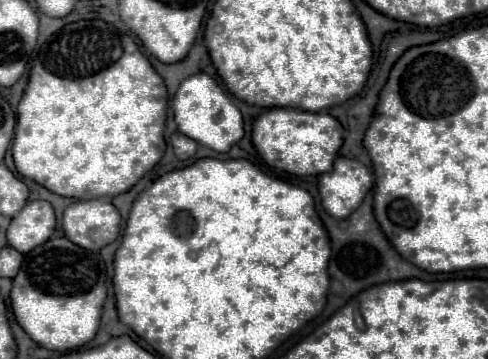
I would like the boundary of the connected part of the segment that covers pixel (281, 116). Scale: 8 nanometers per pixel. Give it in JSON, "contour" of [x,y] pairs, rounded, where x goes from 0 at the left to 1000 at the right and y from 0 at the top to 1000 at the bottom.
{"contour":[[[561,298],[520,337],[516,398],[533,437],[561,471],[598,487],[652,487],[680,471],[684,437],[701,409],[701,348],[672,315]]]}

